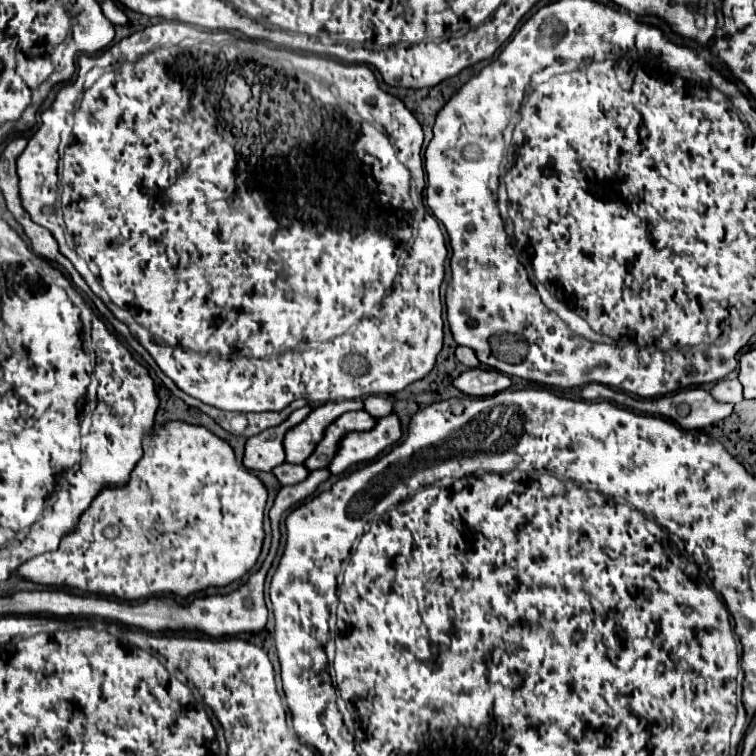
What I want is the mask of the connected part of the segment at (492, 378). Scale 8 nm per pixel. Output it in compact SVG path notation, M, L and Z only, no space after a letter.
M472 368L462 372L454 384L468 396L492 396L496 392L508 390L512 380L492 368Z

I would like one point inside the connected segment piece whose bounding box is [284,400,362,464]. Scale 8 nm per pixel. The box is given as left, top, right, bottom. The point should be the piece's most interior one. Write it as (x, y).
(300, 442)

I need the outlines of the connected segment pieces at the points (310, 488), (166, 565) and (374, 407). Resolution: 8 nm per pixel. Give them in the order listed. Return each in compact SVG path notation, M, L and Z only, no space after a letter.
M312 470L304 482L294 484L294 486L282 486L282 490L278 492L278 496L276 496L276 500L274 500L274 506L272 506L272 510L270 510L270 523L272 529L270 550L272 550L272 552L268 554L268 558L266 558L264 564L270 566L277 554L281 537L279 526L282 514L284 514L288 508L292 508L296 502L300 502L300 500L312 496L314 490L316 490L316 486L322 484L324 480L328 480L328 476L330 476L328 470Z
M168 420L166 424L156 424L152 426L152 430L143 438L143 456L140 462L134 466L130 480L126 486L116 486L116 490L102 490L92 506L80 516L80 522L76 526L76 530L72 534L68 534L62 542L60 548L54 552L48 552L28 560L26 564L22 564L14 576L40 584L40 586L60 586L60 588L76 588L82 592L90 592L90 594L98 594L98 596L106 596L106 598L116 598L116 600L138 600L138 598L150 598L156 594L178 594L182 598L196 594L200 590L206 590L210 586L226 586L238 578L242 578L246 572L252 570L252 566L256 564L260 550L262 550L262 542L264 542L264 506L268 500L268 490L264 486L264 482L246 466L238 466L236 464L236 456L232 446L218 438L216 434L212 434L208 428L204 426L196 426L196 424L188 424L188 422L180 422L180 420Z
M368 396L364 398L364 410L370 412L374 418L382 418L392 414L392 400L382 396Z

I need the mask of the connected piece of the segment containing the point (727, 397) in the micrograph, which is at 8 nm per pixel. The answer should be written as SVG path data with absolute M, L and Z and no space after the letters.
M724 378L720 382L714 384L714 388L710 390L710 394L718 400L718 402L732 402L732 404L738 404L744 400L742 396L742 386L736 378Z

